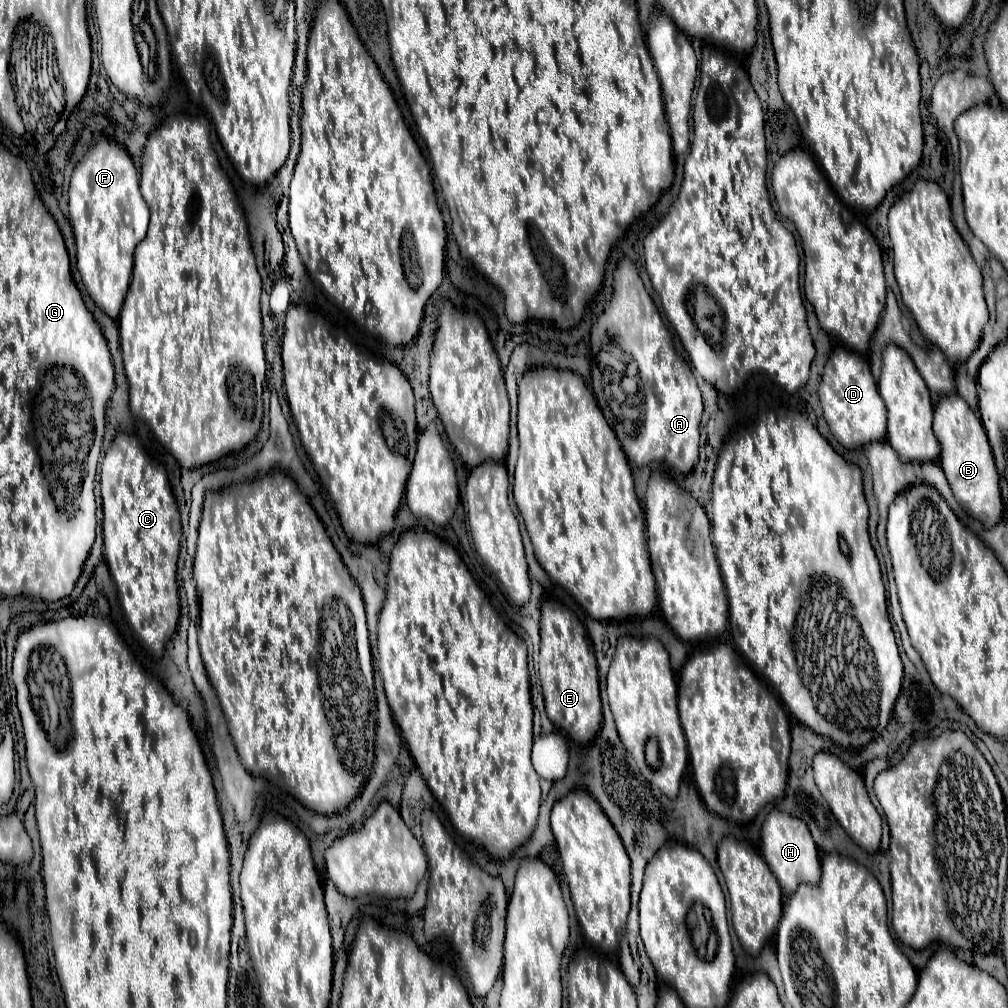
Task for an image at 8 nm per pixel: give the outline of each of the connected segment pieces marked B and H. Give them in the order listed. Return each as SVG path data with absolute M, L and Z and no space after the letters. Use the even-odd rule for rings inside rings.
M956 393L944 397L934 409L934 433L942 445L940 465L948 477L948 485L956 501L968 509L966 513L978 519L988 529L1002 521L1002 499L998 487L998 471L994 465L994 455L988 445L982 421Z
M778 809L768 813L762 825L762 857L772 869L774 877L780 881L784 893L794 893L800 883L816 885L816 881L820 881L820 857L816 843L812 841L812 835L804 821L798 817L792 817Z

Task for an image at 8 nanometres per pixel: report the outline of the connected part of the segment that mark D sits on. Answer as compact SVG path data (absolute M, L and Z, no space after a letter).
M836 347L826 361L822 383L818 389L824 419L836 437L836 441L846 449L856 449L872 441L886 439L886 409L884 401L876 389L876 381L870 373L868 363L850 349Z

